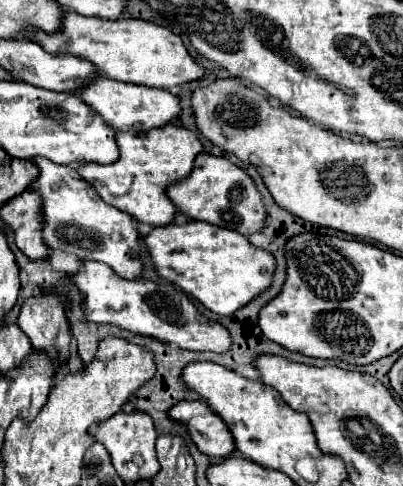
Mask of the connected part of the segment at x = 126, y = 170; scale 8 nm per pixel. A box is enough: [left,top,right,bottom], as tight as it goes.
[79,124,205,226]

